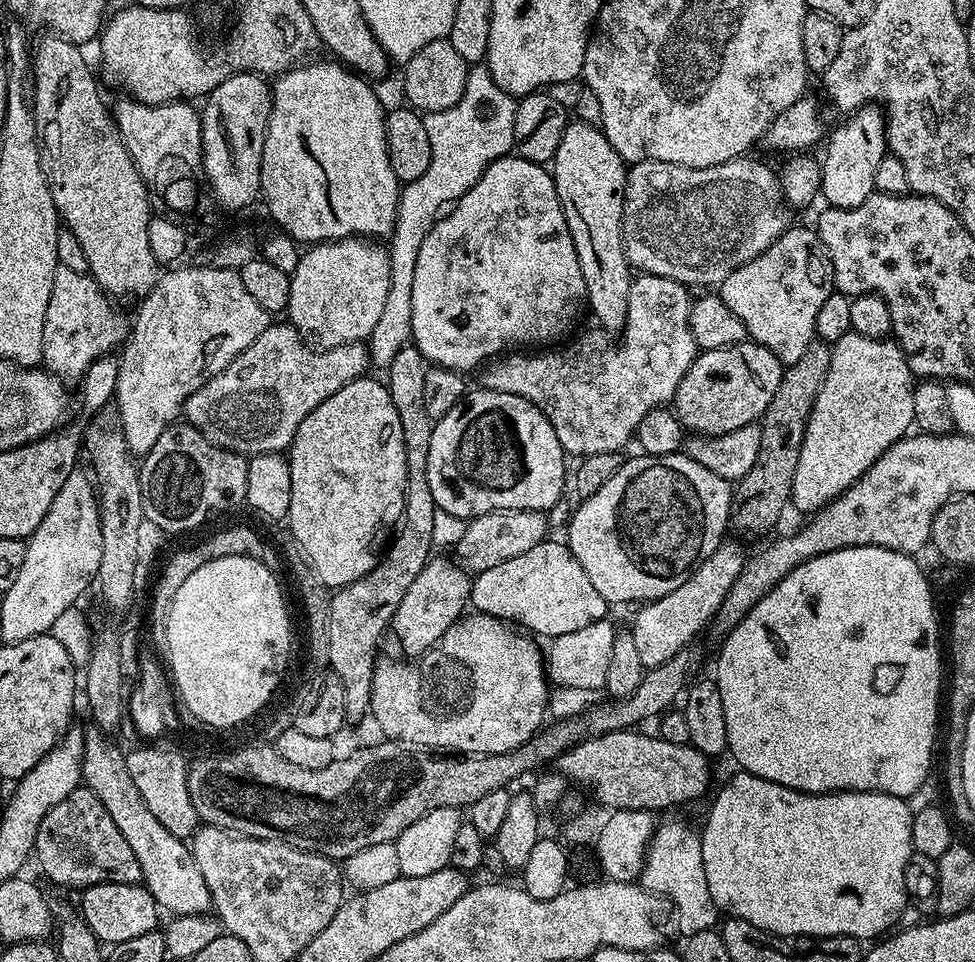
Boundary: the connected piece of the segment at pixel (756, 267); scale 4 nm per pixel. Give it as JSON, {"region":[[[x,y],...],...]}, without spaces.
{"region":[[[796,226],[787,228],[766,251],[758,254],[758,258],[746,262],[746,266],[738,266],[734,274],[727,276],[718,285],[718,295],[722,302],[726,302],[726,306],[730,306],[734,314],[738,314],[742,326],[746,326],[747,339],[753,344],[769,348],[785,366],[798,362],[798,357],[805,352],[806,346],[810,346],[810,342],[817,339],[818,310],[822,310],[822,302],[826,302],[826,298],[830,298],[833,291],[832,263],[819,236],[811,227]]]}

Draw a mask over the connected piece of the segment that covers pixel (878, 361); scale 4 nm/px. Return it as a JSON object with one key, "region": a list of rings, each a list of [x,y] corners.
{"region":[[[851,331],[842,334],[842,338],[838,338],[838,342],[831,345],[831,350],[830,370],[818,390],[816,401],[812,407],[812,413],[806,422],[806,430],[802,438],[802,454],[798,454],[798,470],[794,470],[794,482],[792,483],[792,495],[790,497],[791,507],[793,509],[796,507],[800,512],[808,512],[807,514],[819,512],[820,509],[826,507],[830,501],[842,496],[844,491],[849,488],[851,484],[858,482],[862,478],[862,474],[866,474],[866,470],[870,470],[872,463],[874,463],[887,448],[903,440],[905,436],[909,435],[910,429],[913,427],[914,398],[912,397],[912,390],[914,387],[914,377],[908,365],[908,360],[904,356],[904,351],[900,349],[895,339],[863,336],[861,332]]]}

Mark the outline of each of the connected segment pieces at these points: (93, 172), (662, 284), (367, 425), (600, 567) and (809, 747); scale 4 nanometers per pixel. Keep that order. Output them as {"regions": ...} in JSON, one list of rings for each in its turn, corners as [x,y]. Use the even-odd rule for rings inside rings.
{"regions":[[[[47,35],[37,46],[35,43],[30,68],[34,78],[32,105],[40,141],[40,157],[56,212],[60,215],[63,227],[71,231],[82,246],[86,262],[89,263],[88,272],[103,292],[113,298],[143,298],[158,279],[158,265],[150,251],[153,201],[125,148],[113,115],[109,109],[107,112],[102,102],[98,84],[82,54],[83,49],[63,36]]],[[[649,272],[637,275],[630,286],[630,306],[626,306],[626,322],[619,333],[618,339],[620,341],[617,344],[607,344],[604,341],[606,339],[605,333],[595,330],[596,332],[582,333],[577,340],[570,341],[565,348],[560,348],[557,352],[544,352],[548,350],[540,350],[537,351],[540,352],[537,356],[512,356],[516,354],[504,354],[483,365],[482,371],[479,373],[479,375],[481,374],[479,383],[490,390],[498,390],[506,394],[518,394],[522,398],[534,402],[534,406],[538,406],[542,410],[542,414],[546,414],[546,418],[550,418],[550,426],[554,426],[554,434],[558,434],[558,442],[564,447],[565,453],[572,455],[573,452],[576,458],[583,458],[590,454],[620,452],[627,446],[628,439],[631,441],[635,437],[636,428],[642,422],[642,418],[645,418],[646,414],[650,414],[655,408],[667,405],[675,397],[678,386],[686,374],[686,370],[690,370],[690,366],[696,360],[698,349],[694,342],[694,334],[690,334],[690,322],[688,321],[688,311],[692,305],[693,297],[691,295],[688,296],[688,292],[690,292],[689,285],[679,284],[674,278],[662,278]]],[[[368,379],[355,380],[342,386],[338,394],[330,394],[298,426],[287,453],[290,510],[286,524],[292,527],[300,552],[329,590],[354,583],[376,565],[386,533],[400,521],[404,509],[402,422],[398,422],[387,383]]],[[[680,450],[665,456],[637,455],[633,460],[625,459],[620,465],[618,474],[614,474],[614,478],[610,478],[610,482],[606,482],[606,486],[602,486],[602,490],[598,490],[598,494],[590,494],[590,498],[580,500],[577,503],[576,513],[573,514],[572,521],[568,524],[568,537],[566,537],[568,548],[574,554],[574,558],[578,558],[578,566],[582,566],[582,570],[586,570],[586,578],[590,578],[590,586],[594,586],[594,590],[598,590],[598,594],[602,594],[602,598],[610,606],[632,604],[635,600],[647,602],[662,598],[662,594],[670,594],[670,590],[682,586],[682,582],[686,582],[686,578],[690,578],[692,571],[714,554],[714,550],[725,539],[724,531],[729,531],[730,528],[734,488],[729,481],[714,474],[714,470],[706,470],[706,466],[698,466],[698,462],[694,462],[694,458],[690,458]]],[[[854,546],[853,548],[843,548],[834,550],[830,554],[822,554],[818,558],[810,558],[802,562],[774,590],[762,598],[748,611],[746,618],[738,622],[738,626],[732,632],[723,637],[724,645],[720,648],[720,657],[716,660],[716,676],[714,683],[718,686],[718,694],[722,694],[722,710],[726,714],[726,738],[728,739],[728,752],[737,760],[739,767],[745,772],[754,774],[758,778],[766,778],[770,782],[778,782],[787,788],[793,788],[799,792],[815,792],[817,794],[827,794],[829,792],[881,792],[891,796],[903,796],[912,798],[912,795],[923,786],[928,780],[928,771],[932,768],[932,747],[936,744],[936,719],[942,716],[942,692],[940,696],[940,624],[936,621],[936,604],[932,601],[934,591],[928,585],[928,577],[925,569],[919,568],[915,564],[913,557],[906,552],[895,552],[889,548],[879,548],[878,546]]]]}

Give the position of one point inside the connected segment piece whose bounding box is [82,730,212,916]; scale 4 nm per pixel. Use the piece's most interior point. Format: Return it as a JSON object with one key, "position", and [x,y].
{"position":[167,868]}

